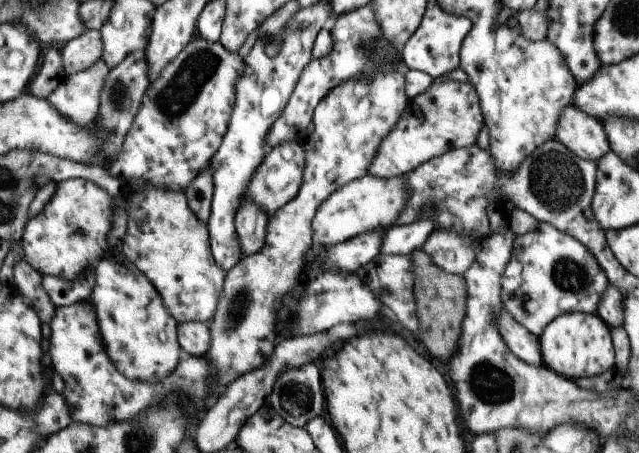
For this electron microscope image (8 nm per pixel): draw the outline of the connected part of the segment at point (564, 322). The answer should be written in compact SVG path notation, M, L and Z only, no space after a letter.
M574 312L553 318L537 336L542 364L565 379L581 379L598 376L611 370L614 364L614 349L607 324L597 315Z

